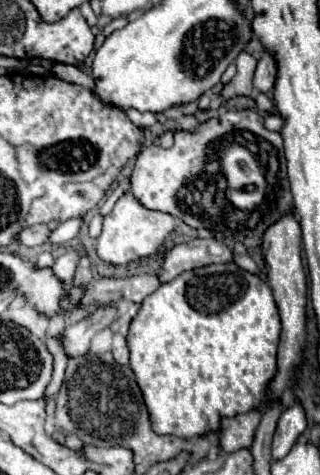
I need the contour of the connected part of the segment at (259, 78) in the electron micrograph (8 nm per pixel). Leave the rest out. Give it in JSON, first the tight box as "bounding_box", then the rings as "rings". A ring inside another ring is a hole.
{"bounding_box":[254,52,276,92],"rings":[[[264,52],[264,56],[258,60],[258,66],[256,66],[256,72],[254,72],[254,88],[258,88],[260,92],[270,92],[272,86],[274,86],[274,80],[276,80],[276,64],[274,64],[274,58]]]}

